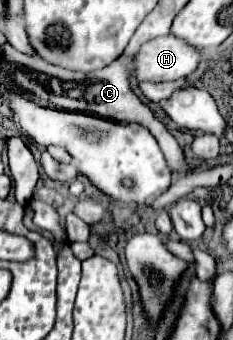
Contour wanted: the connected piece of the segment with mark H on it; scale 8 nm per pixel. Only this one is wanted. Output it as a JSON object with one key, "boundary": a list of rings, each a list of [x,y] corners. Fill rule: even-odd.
{"boundary":[[[168,34],[140,46],[140,50],[134,54],[134,76],[136,80],[150,82],[178,80],[192,74],[200,60],[200,50]]]}

